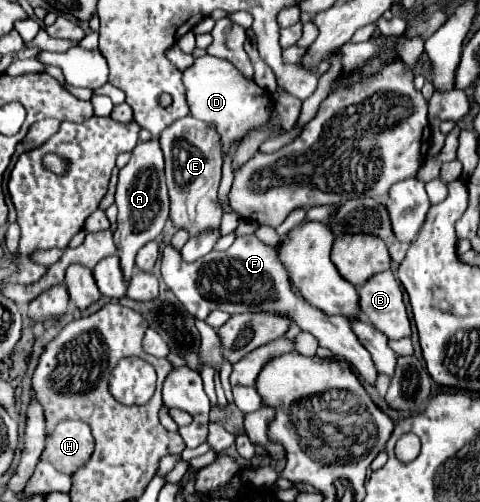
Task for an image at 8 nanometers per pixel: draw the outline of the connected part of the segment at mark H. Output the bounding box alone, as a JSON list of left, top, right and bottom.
[40,420,94,476]

